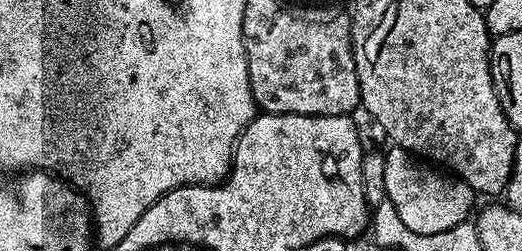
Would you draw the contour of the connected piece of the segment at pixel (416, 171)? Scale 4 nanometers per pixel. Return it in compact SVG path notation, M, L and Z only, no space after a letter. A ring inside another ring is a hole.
M390 145L384 153L385 190L387 198L410 230L418 235L436 235L468 221L477 195L470 184L452 174L443 176L440 169L429 165L400 146Z

